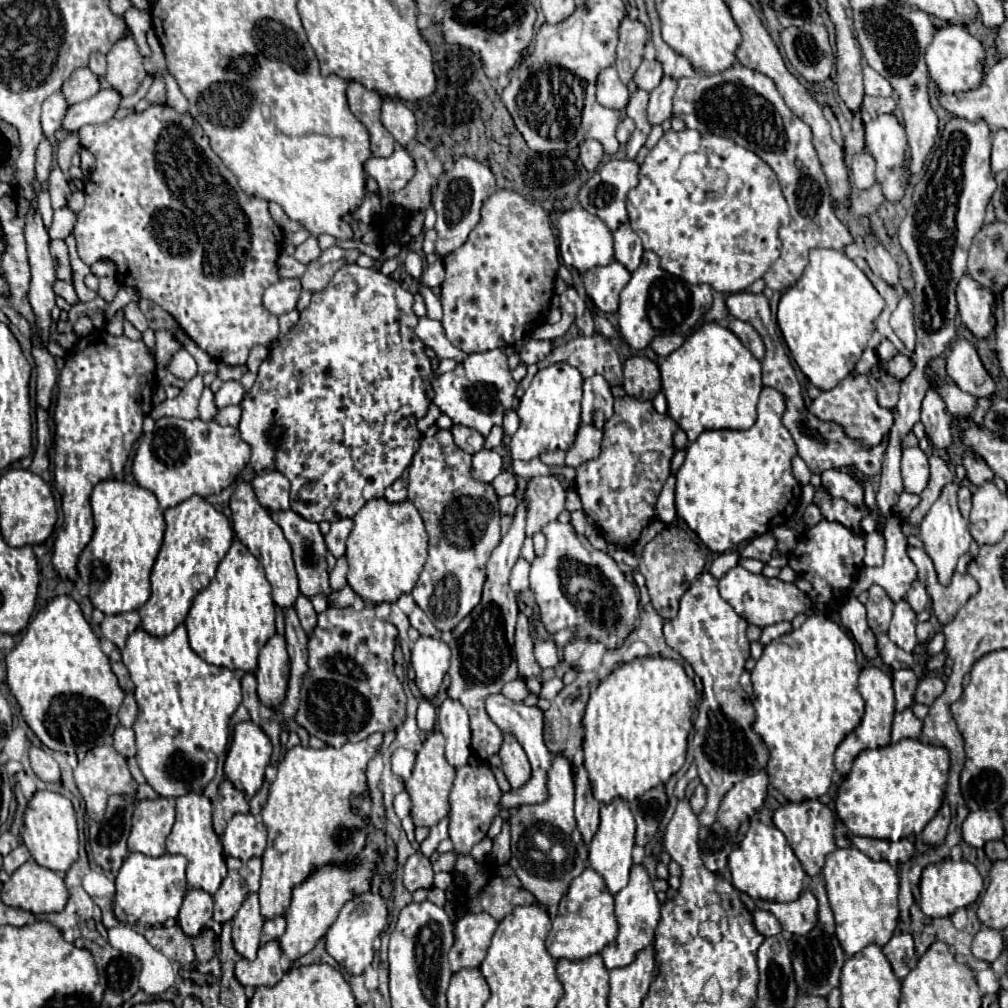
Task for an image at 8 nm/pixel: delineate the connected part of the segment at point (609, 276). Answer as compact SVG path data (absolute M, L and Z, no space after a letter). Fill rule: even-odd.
M613 260L609 266L599 266L591 268L591 272L585 272L583 284L587 296L601 312L617 312L619 292L623 290L629 278L631 274L619 262Z

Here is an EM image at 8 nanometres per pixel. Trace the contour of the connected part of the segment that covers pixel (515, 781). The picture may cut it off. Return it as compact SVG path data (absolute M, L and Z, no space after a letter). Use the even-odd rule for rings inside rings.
M505 734L499 756L503 760L503 772L505 772L511 788L513 790L521 788L531 778L531 766L529 766L529 760L527 760L521 744L513 736Z

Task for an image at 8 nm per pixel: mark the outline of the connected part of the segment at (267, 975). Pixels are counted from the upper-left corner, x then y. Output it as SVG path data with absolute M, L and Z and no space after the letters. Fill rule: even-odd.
M271 940L263 948L259 948L259 954L253 962L249 960L239 960L235 964L235 978L247 988L257 988L257 986L275 986L283 978L283 970L279 964L281 950L279 942Z

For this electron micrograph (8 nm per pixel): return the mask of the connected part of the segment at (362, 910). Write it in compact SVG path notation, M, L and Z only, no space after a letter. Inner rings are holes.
M359 894L353 900L349 900L337 920L331 924L331 928L325 934L325 948L327 952L337 960L339 966L343 966L349 974L359 976L373 960L373 940L381 934L381 930L387 924L387 908L379 894Z

